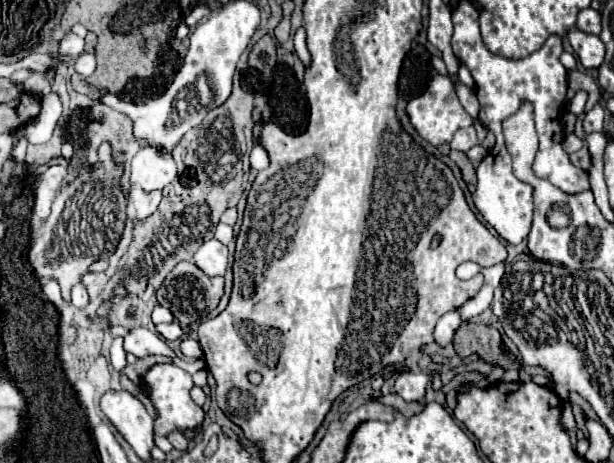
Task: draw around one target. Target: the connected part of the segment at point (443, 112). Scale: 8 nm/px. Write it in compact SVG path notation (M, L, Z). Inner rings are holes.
M436 74L432 78L428 90L422 96L418 96L418 98L408 102L408 114L410 114L412 126L418 130L418 134L424 140L428 140L432 146L440 146L444 142L450 142L456 130L472 126L472 118L462 108L460 100L458 100L458 96L454 92L452 82L446 76L440 76L440 74Z

